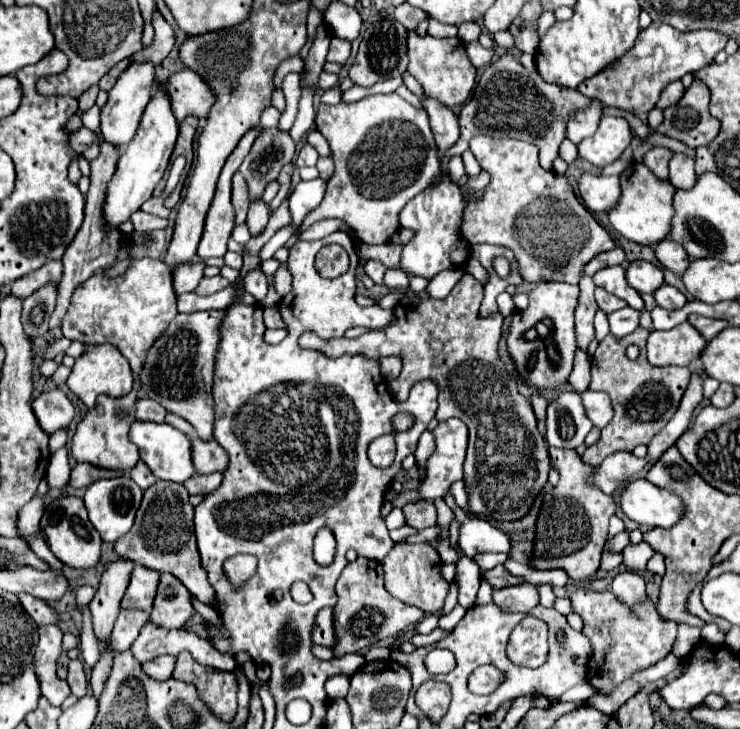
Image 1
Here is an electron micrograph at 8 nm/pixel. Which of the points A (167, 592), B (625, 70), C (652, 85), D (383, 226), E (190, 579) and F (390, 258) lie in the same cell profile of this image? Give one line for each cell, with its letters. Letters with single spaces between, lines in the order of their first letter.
A
B C
D
E
F

